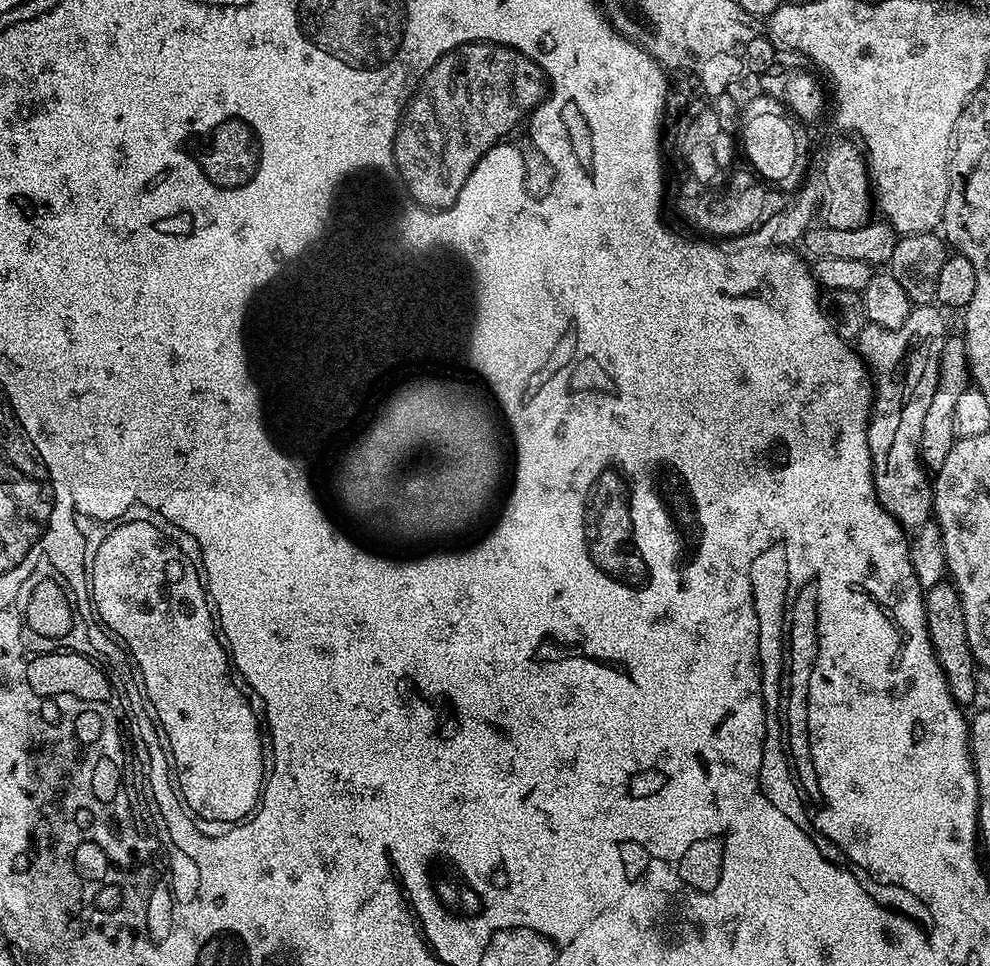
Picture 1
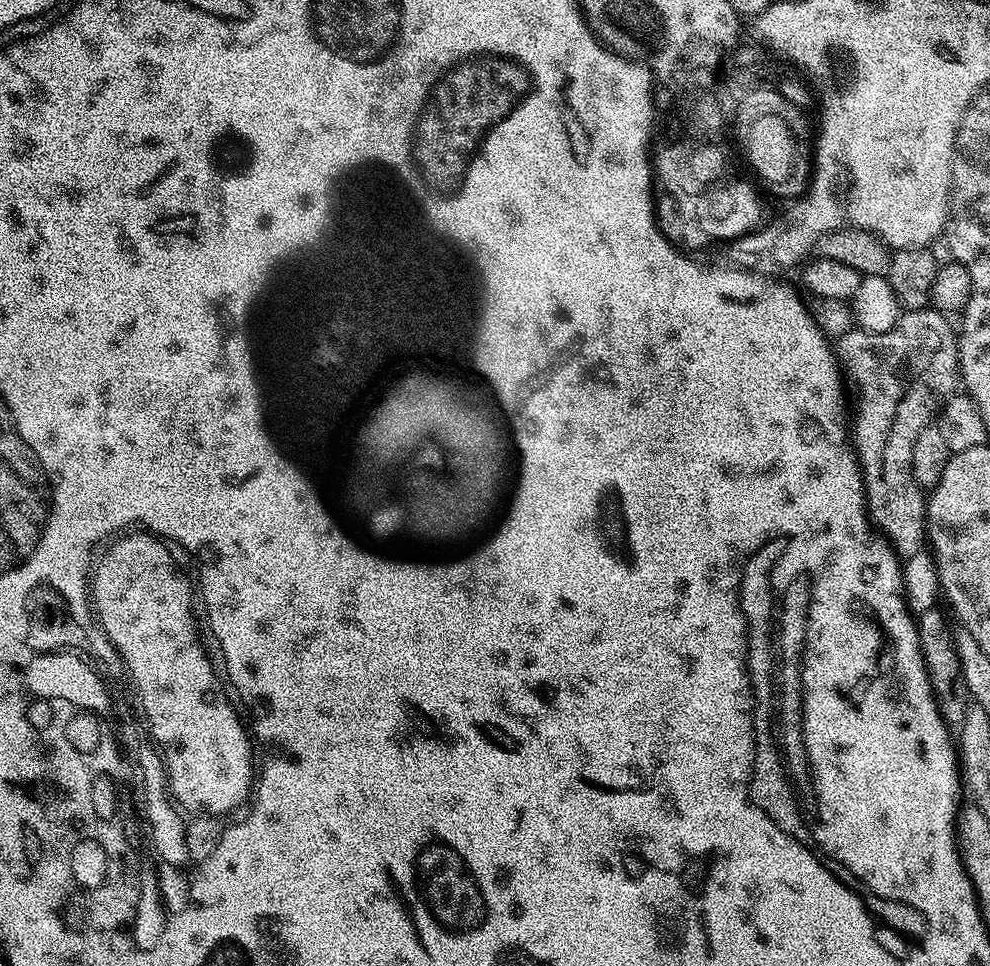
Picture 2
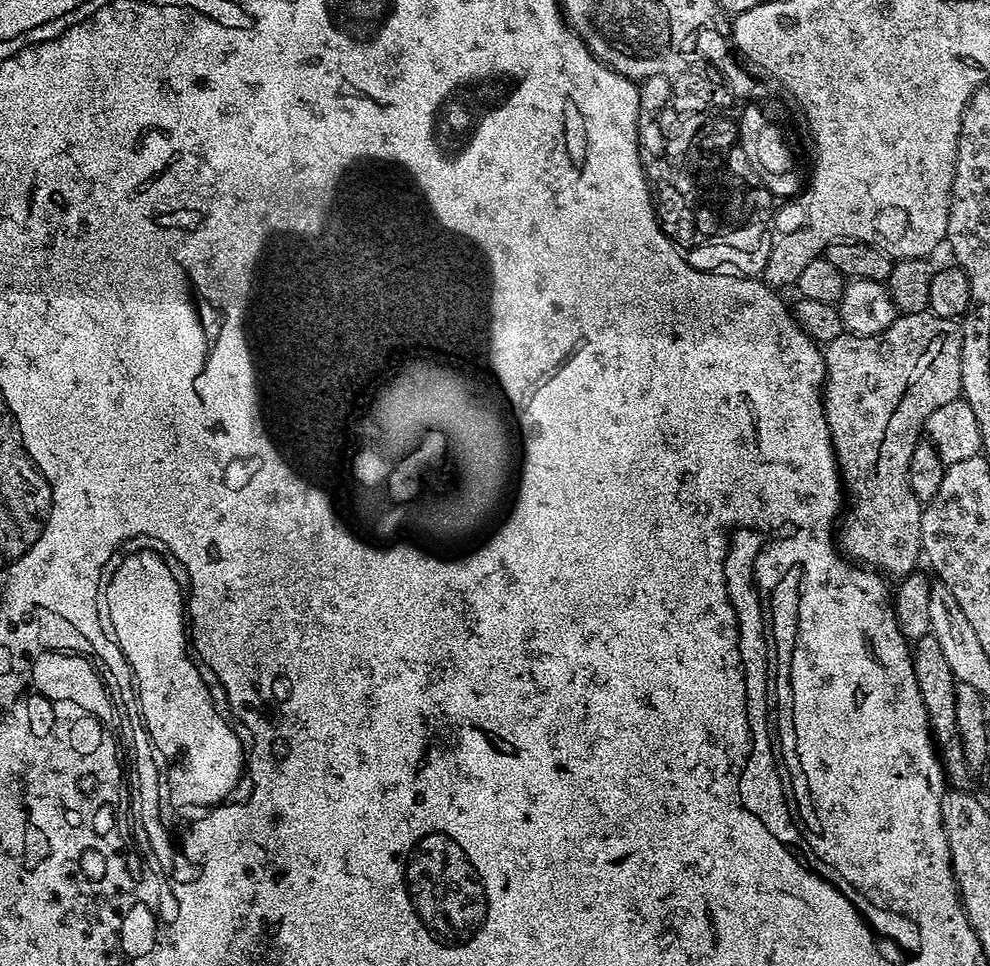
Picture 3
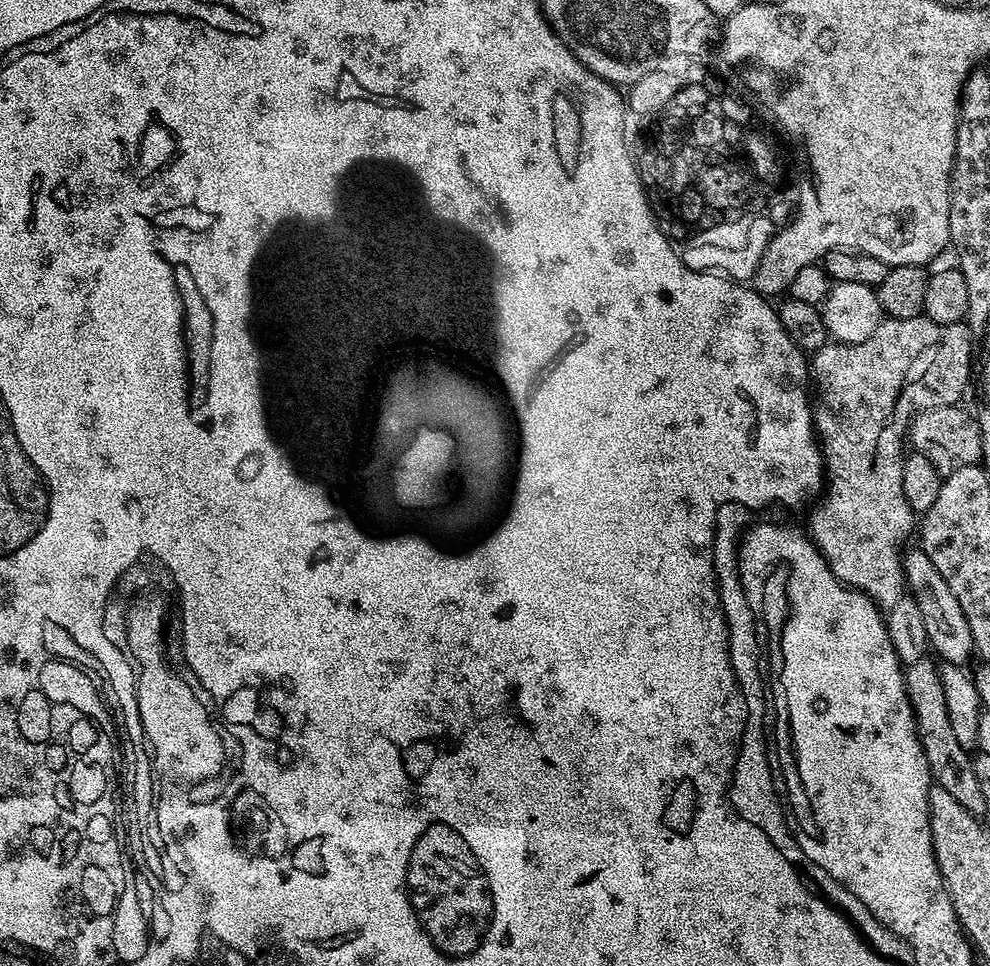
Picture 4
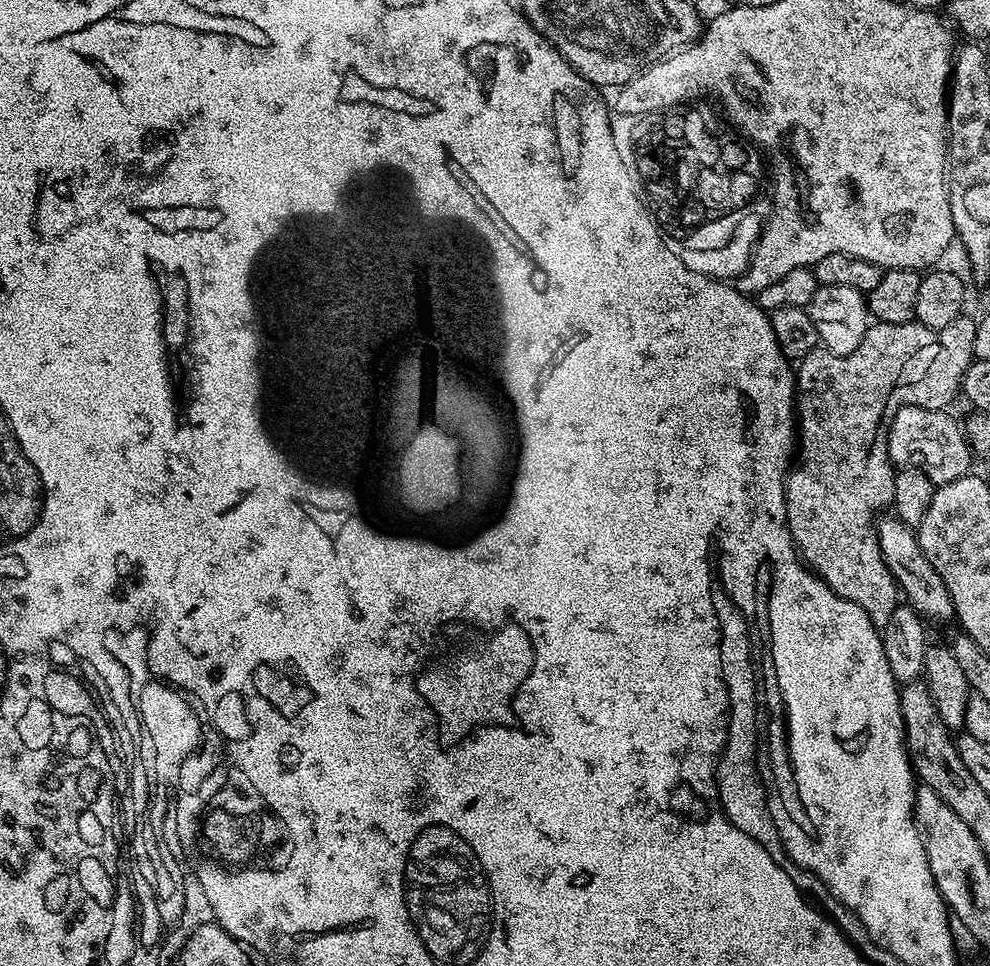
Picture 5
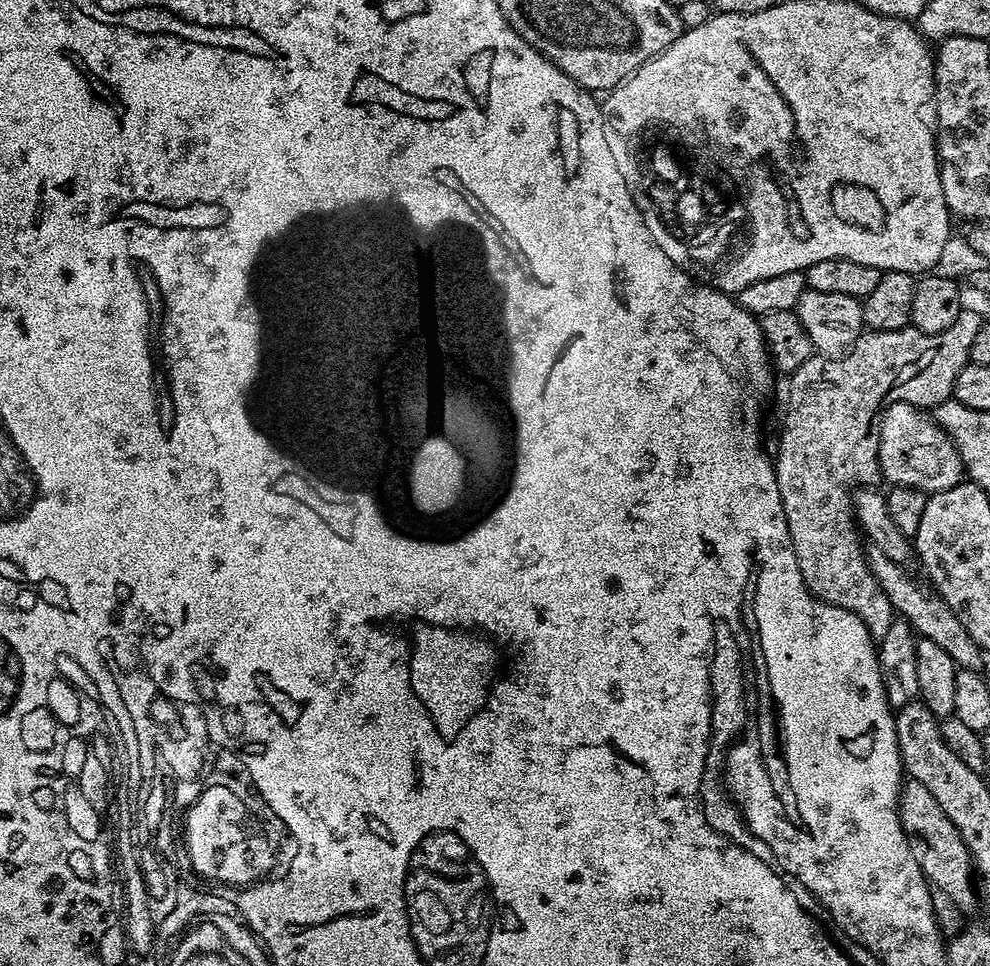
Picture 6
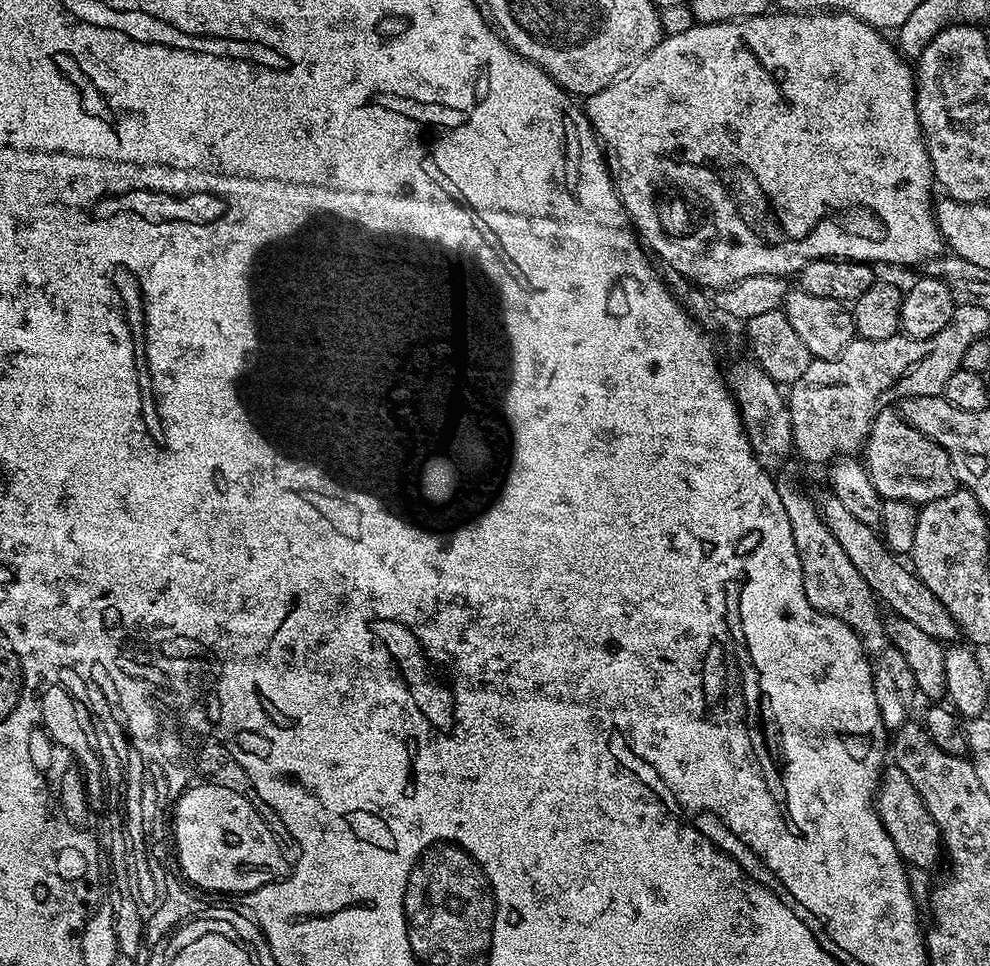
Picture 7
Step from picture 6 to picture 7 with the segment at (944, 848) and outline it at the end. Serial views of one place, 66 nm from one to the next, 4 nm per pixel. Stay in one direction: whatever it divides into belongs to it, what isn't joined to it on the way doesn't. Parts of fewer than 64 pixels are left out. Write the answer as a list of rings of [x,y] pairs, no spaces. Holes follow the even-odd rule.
[[[895,766],[883,769],[876,790],[874,807],[880,816],[886,834],[890,834],[890,842],[894,842],[905,865],[913,869],[914,867],[932,868],[939,860],[942,860],[942,841],[938,826],[934,818],[930,818],[918,790],[914,790],[914,782],[910,782],[910,778],[902,774],[902,770],[898,770]]]

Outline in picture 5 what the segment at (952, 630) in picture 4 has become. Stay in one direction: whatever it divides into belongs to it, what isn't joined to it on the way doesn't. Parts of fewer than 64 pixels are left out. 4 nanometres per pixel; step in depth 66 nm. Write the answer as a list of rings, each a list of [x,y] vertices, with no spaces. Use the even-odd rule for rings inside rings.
[[[884,514],[879,517],[876,524],[876,537],[886,566],[896,579],[903,599],[929,621],[948,619],[951,621],[955,617],[956,611],[952,605],[950,590],[946,590],[946,582],[942,582],[938,570],[934,570],[934,566],[930,566],[930,558],[926,558],[926,554],[922,554],[919,535],[908,525],[903,524],[894,514]]]

